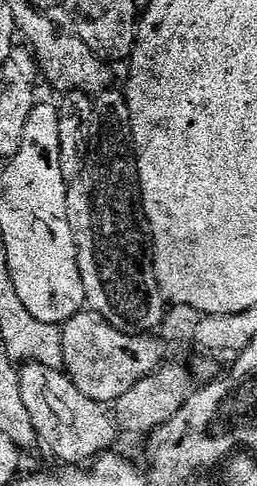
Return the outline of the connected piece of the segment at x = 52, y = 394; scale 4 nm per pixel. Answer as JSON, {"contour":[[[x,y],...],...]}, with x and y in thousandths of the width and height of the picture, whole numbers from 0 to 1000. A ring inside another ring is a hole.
{"contour":[[[109,745],[74,755],[70,776],[86,831],[101,831],[117,864],[132,864],[152,916],[171,916],[233,949],[222,953],[327,955],[440,924],[436,907],[455,893],[440,862],[405,854],[393,829],[319,815],[261,767],[187,749]]]}

